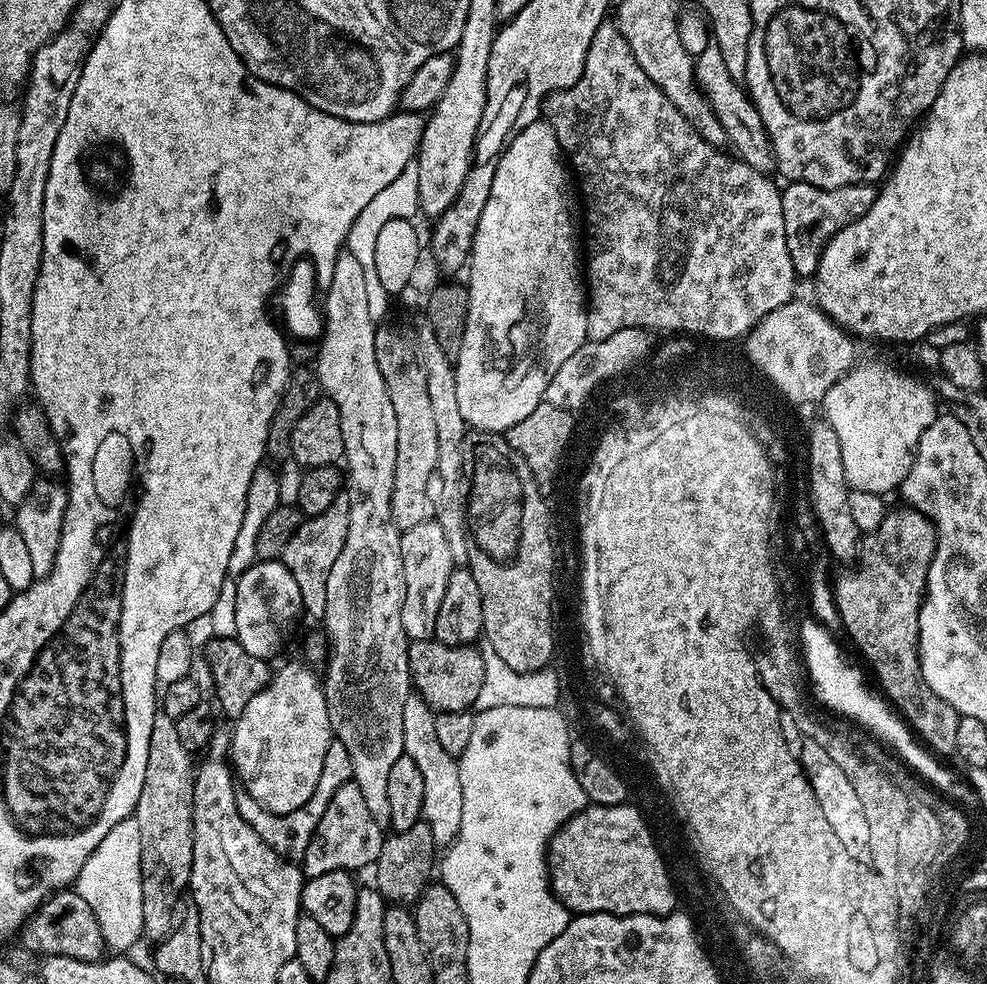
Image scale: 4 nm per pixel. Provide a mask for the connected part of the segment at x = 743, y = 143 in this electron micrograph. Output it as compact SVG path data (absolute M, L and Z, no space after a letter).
M719 47L704 48L694 60L696 82L701 92L708 98L708 104L714 110L720 125L724 128L727 143L736 147L735 155L754 170L765 174L776 172L776 155L764 129L758 110L752 105L752 99L742 87L741 81L736 80L726 70L726 62L722 60Z

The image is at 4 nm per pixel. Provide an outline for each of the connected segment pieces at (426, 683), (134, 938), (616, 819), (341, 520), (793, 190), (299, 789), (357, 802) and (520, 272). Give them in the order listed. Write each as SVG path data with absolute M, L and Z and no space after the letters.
M434 638L431 640L413 640L408 645L408 665L412 675L415 695L421 696L433 712L466 712L475 705L478 694L482 691L482 678L486 678L484 653L471 644L446 646Z
M130 815L122 822L118 822L118 826L114 826L114 830L110 830L110 834L106 834L106 838L102 838L102 842L98 842L98 846L86 858L86 862L82 866L82 870L77 874L74 881L74 891L82 898L86 898L86 906L90 906L90 910L94 910L94 918L98 918L98 926L102 930L102 938L105 945L109 949L112 948L113 953L124 954L127 948L132 948L139 941L141 942L144 935L142 924L142 878L140 877L139 855L142 854L141 835L138 830L138 822L135 815Z
M632 802L614 806L589 803L588 807L568 819L552 835L547 857L551 890L568 907L569 913L609 912L615 916L666 916L677 911L678 892L666 874L666 866L656 847L656 838L649 828L649 821Z
M342 490L330 502L322 514L301 519L298 530L290 542L286 542L282 562L294 574L294 582L298 582L298 594L302 594L304 612L307 615L323 617L326 610L326 578L330 578L330 569L338 562L338 554L342 554L342 546L346 546L346 530L350 530L350 498L347 491Z
M795 182L783 185L780 197L782 198L782 214L786 230L786 250L790 250L790 262L794 266L797 277L815 277L816 267L820 265L820 253L824 251L830 238L834 238L834 234L838 234L845 226L854 222L859 216L866 214L876 201L876 193L877 189L871 184L851 184L850 186L829 189Z
M304 662L277 667L268 685L246 702L246 710L235 717L233 724L236 725L230 728L230 764L243 791L249 792L267 812L277 812L280 816L310 802L310 794L314 794L318 778L322 778L326 750L334 739L321 677L311 671L315 672Z
M354 782L344 784L338 794L330 798L330 806L326 806L326 814L322 814L322 822L318 822L316 833L310 838L310 846L306 846L302 861L303 875L309 877L330 874L334 870L352 872L367 864L368 867L375 865L385 839L385 829L374 822L374 817L366 806L366 798L362 798L362 790L358 790Z
M547 119L536 120L530 126L521 128L511 137L508 147L500 154L500 161L494 170L494 183L490 185L490 198L486 198L486 210L482 210L482 218L478 222L478 230L474 234L470 263L467 265L468 280L468 317L466 318L466 334L462 338L462 350L454 357L456 377L458 378L458 406L462 409L462 418L469 429L477 432L507 433L514 422L522 422L526 414L542 403L546 394L546 386L550 386L550 378L558 374L562 362L570 358L588 340L588 306L586 303L586 280L582 275L582 252L576 249L576 228L572 225L572 192L568 189L570 172L566 167L566 157L560 150L560 143L554 134L552 125Z

